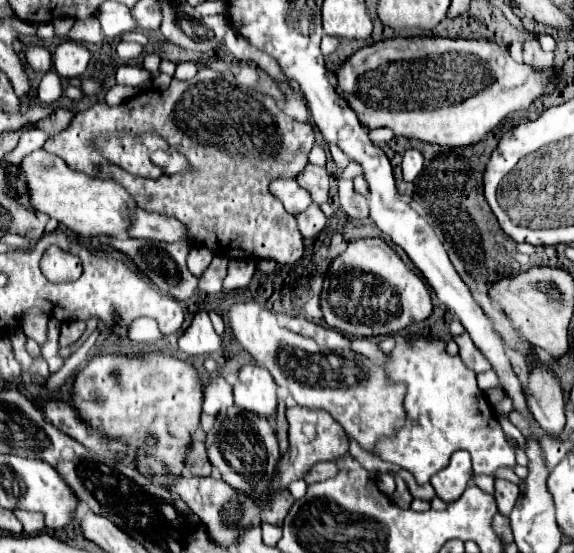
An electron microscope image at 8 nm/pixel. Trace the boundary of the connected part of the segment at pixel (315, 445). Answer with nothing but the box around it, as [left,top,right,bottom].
[274,406,348,488]

